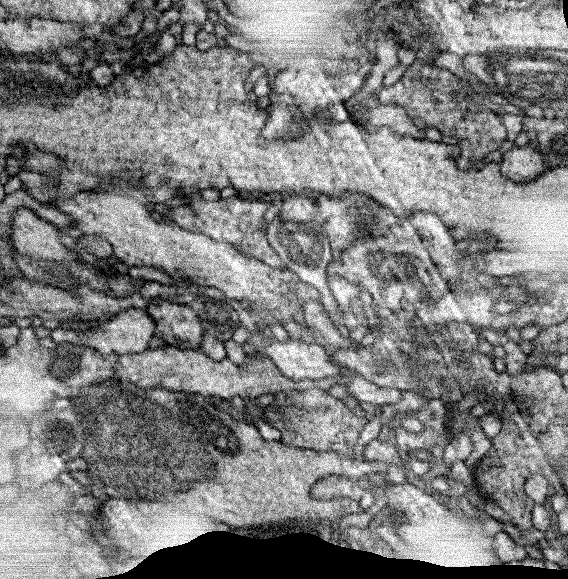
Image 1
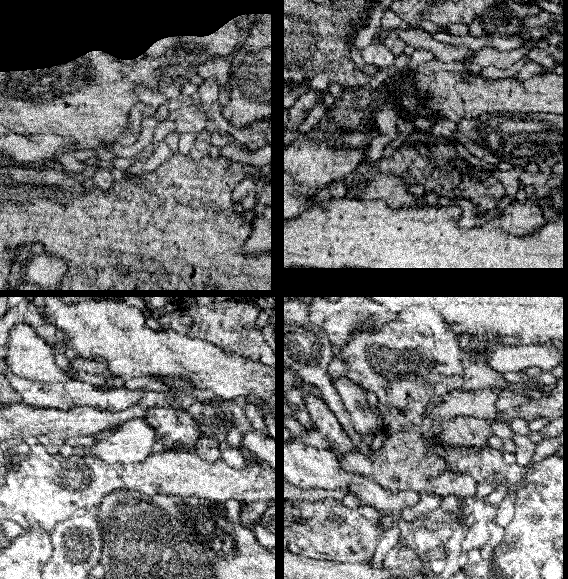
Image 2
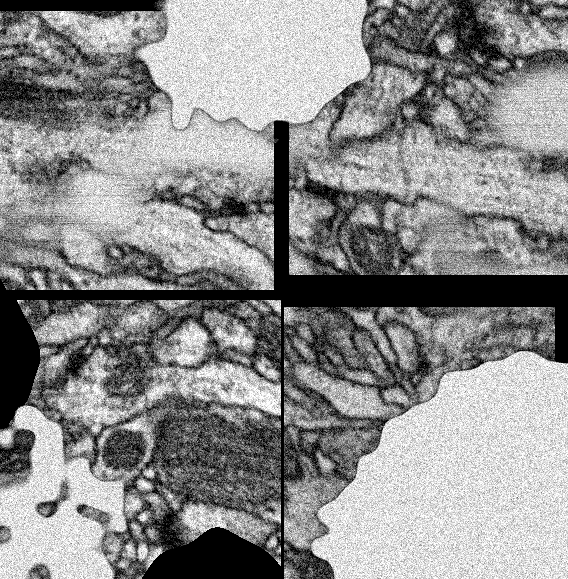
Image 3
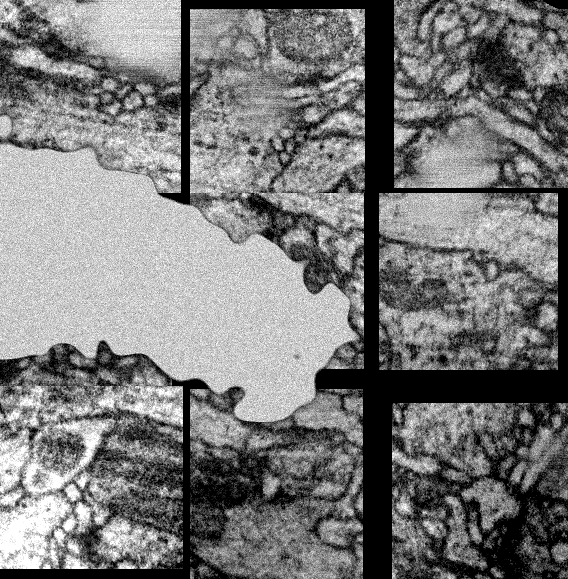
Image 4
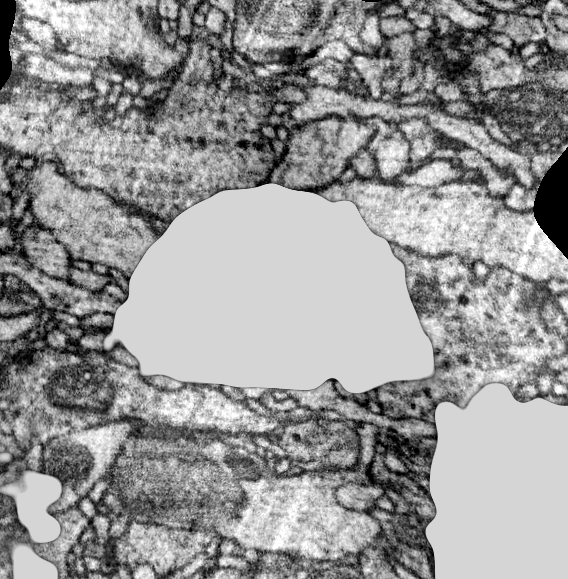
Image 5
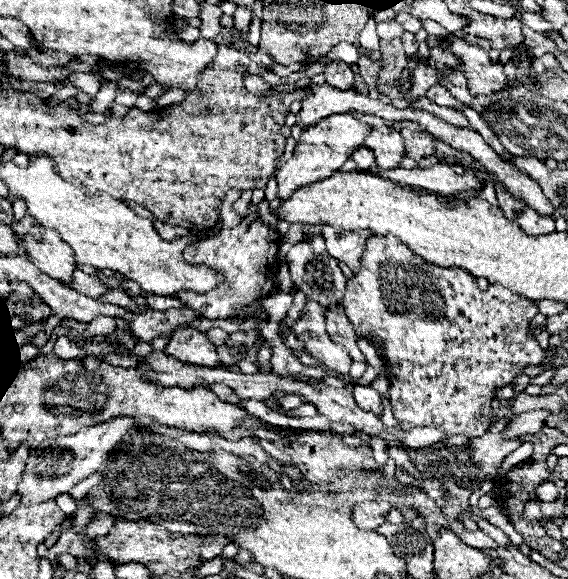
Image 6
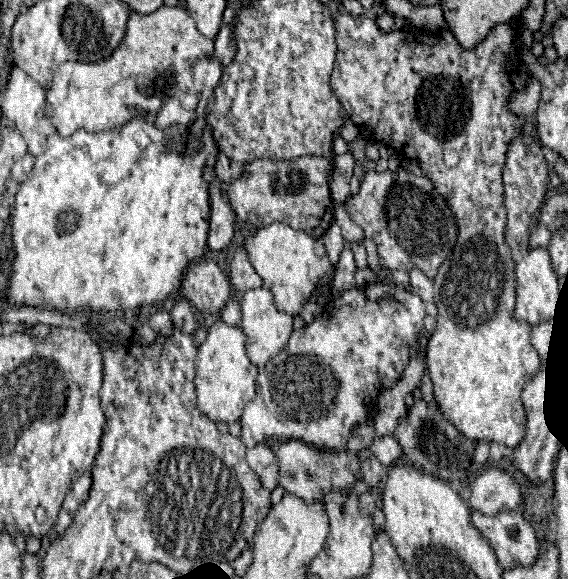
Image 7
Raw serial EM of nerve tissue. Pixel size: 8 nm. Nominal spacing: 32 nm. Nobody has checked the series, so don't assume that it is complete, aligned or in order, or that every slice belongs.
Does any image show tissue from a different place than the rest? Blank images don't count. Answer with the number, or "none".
7

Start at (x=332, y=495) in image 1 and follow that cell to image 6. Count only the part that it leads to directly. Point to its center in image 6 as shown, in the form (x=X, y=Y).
(x=366, y=516)

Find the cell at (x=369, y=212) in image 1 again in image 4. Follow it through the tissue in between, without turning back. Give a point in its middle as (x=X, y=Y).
(x=339, y=248)

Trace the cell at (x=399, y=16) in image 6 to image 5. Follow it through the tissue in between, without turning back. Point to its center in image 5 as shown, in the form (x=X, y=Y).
(x=420, y=21)

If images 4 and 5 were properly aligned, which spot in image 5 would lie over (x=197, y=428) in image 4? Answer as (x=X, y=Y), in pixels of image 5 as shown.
(x=212, y=416)

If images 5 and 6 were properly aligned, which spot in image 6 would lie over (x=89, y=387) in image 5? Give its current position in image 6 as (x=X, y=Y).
(x=85, y=391)

